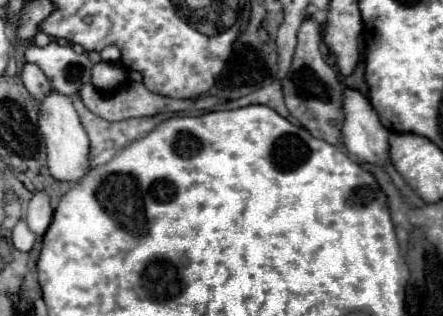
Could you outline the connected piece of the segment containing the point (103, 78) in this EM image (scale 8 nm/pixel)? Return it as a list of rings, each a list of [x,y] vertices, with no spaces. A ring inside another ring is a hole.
[[[100,61],[92,67],[92,85],[100,91],[110,91],[122,83],[126,83],[126,71],[120,63],[112,61]]]

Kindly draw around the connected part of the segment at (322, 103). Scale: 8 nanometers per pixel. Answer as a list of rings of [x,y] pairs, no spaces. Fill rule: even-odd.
[[[306,17],[298,29],[298,47],[294,55],[292,69],[282,81],[282,91],[284,91],[284,101],[292,117],[296,117],[314,137],[336,143],[342,135],[342,85],[336,77],[336,71],[332,65],[326,63],[326,59],[320,53],[320,43],[322,43],[322,29],[320,25],[312,19]]]

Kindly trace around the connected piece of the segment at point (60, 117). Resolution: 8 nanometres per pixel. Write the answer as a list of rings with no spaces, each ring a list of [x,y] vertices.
[[[50,93],[40,103],[40,121],[38,121],[40,133],[46,141],[48,151],[48,171],[56,181],[80,181],[90,169],[90,139],[86,137],[86,131],[82,129],[82,123],[72,107],[72,99],[60,93]]]

